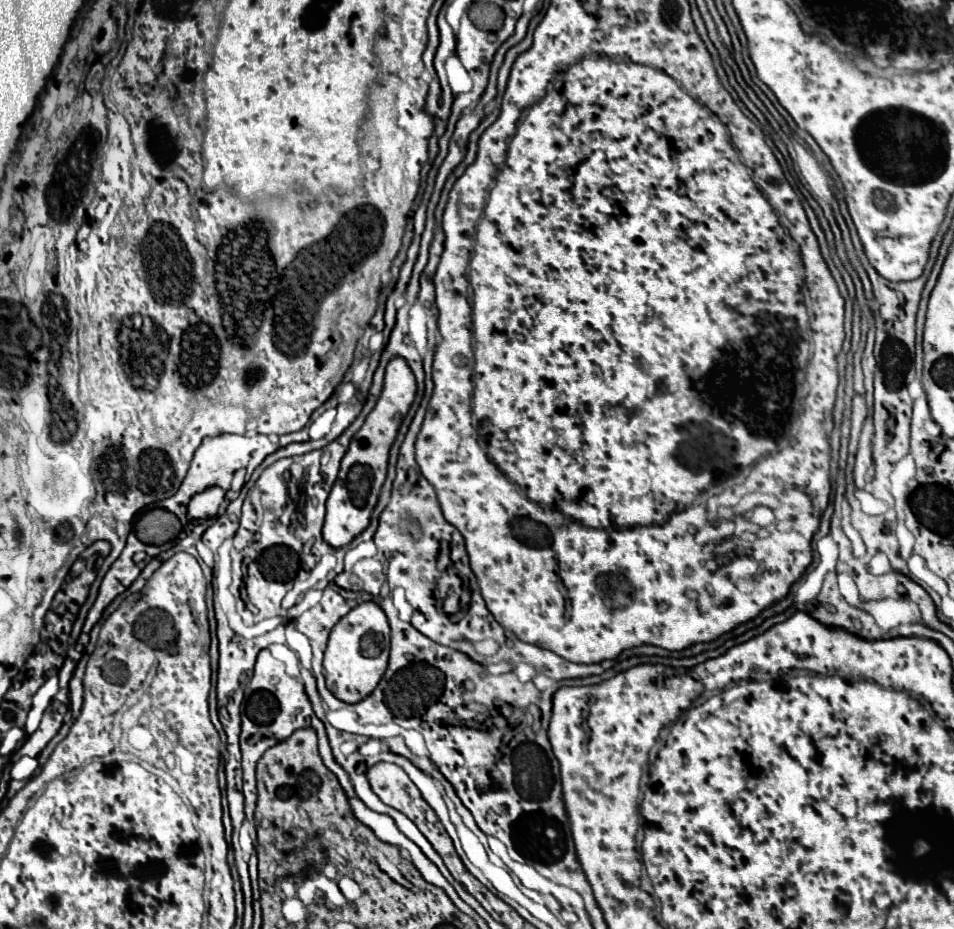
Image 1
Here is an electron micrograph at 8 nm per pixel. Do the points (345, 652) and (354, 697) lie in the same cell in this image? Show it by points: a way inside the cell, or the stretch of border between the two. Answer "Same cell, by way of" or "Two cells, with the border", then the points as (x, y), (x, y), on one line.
Same cell, by way of (342, 694)

